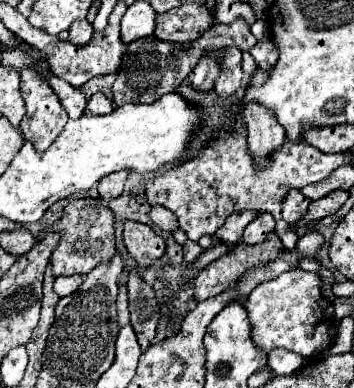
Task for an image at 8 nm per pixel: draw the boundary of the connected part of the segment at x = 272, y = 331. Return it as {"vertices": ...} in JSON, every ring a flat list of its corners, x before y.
{"vertices":[[299,267,284,272,274,280,258,284,244,306,252,324,252,340,264,354,270,354,272,348,288,348,302,358,310,358,332,344,330,330,334,328,336,316,332,302,322,296,318,274]]}

